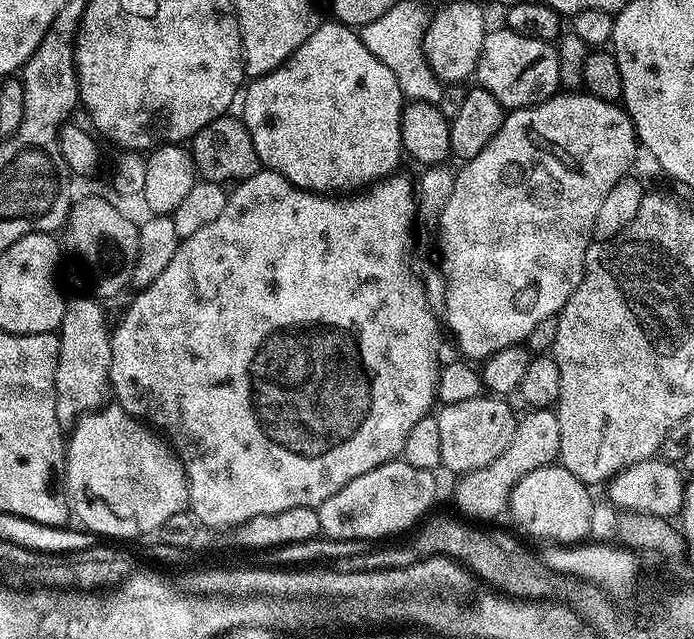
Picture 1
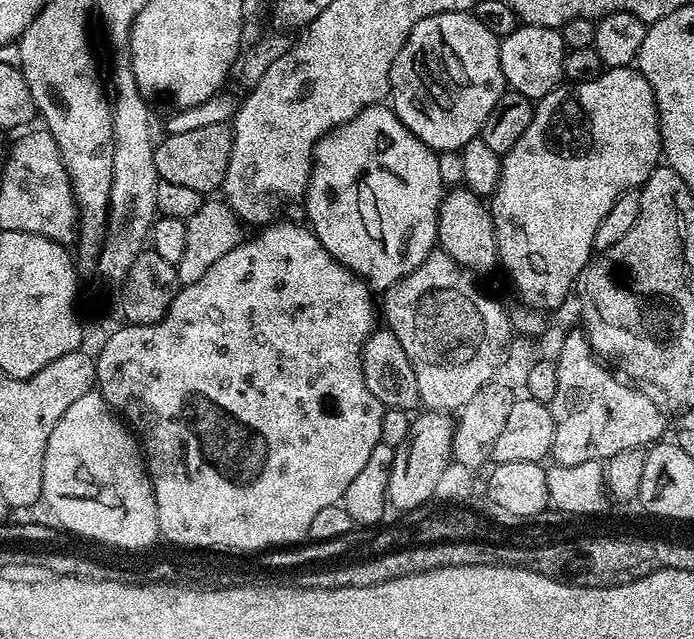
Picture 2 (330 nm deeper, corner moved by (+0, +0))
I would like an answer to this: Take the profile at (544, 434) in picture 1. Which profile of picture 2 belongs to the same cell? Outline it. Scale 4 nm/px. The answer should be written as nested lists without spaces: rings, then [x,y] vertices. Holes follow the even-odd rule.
[[[583,331],[570,333],[561,342],[560,353],[555,353],[554,359],[558,370],[558,391],[554,393],[550,405],[554,418],[554,442],[550,456],[555,463],[578,466],[578,462],[603,462],[618,454],[618,450],[643,449],[663,437],[660,435],[664,432],[664,416],[660,413],[659,406],[646,393],[631,388],[636,386],[625,382],[615,371],[612,373],[607,363],[597,359]]]

